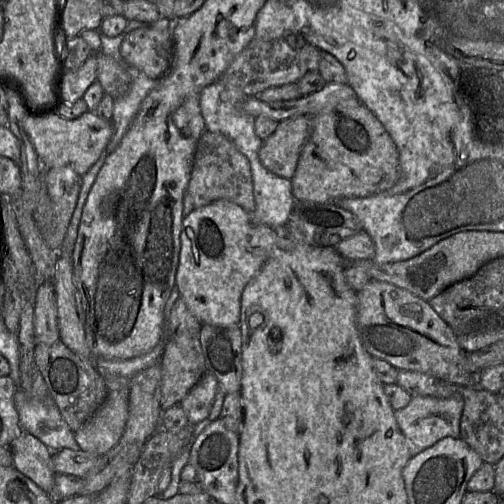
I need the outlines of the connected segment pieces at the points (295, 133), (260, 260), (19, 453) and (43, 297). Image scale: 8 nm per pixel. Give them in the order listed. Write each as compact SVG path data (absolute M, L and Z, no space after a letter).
M305 115L289 117L278 123L276 130L259 150L262 165L278 177L291 180L311 133L312 118Z
M216 200L195 208L183 218L180 233L181 249L176 272L176 286L189 311L201 324L221 327L239 326L241 294L244 287L261 271L275 250L289 251L295 247L294 238L282 228L273 229L257 222L239 205L229 200Z
M22 430L11 444L11 452L15 468L50 494L56 474L52 466L52 451L38 438Z
M52 282L40 284L34 302L34 331L37 343L53 344L59 339L57 306Z

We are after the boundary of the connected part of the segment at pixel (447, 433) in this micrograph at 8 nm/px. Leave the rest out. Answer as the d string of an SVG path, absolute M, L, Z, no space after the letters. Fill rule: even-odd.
M411 397L409 404L394 412L412 456L419 454L445 437L460 438L460 420L464 408L461 398Z

